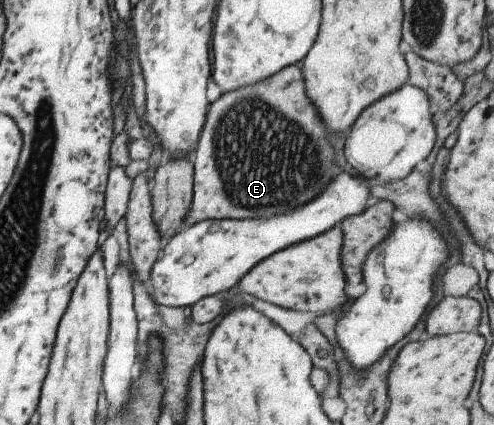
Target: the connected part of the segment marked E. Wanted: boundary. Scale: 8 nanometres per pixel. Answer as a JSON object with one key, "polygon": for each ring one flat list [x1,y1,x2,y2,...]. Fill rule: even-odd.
{"polygon":[[284,67,276,75,222,93,209,104,191,164,193,196,183,220,188,226,222,217,278,215,320,193,332,177,332,149,304,95,300,69],[252,157,258,161,252,163]]}

